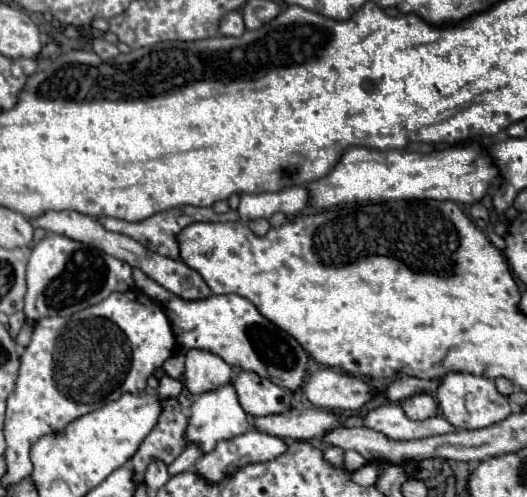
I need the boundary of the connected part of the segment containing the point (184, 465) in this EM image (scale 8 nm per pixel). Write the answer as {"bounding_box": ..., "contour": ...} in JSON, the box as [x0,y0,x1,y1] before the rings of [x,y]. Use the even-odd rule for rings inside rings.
{"bounding_box":[168,443,204,475],"contour":[[[188,443],[186,449],[182,451],[182,455],[172,463],[168,465],[168,473],[170,475],[178,475],[178,473],[184,473],[184,471],[190,471],[190,467],[204,455],[204,451],[196,445],[196,443]]]}

